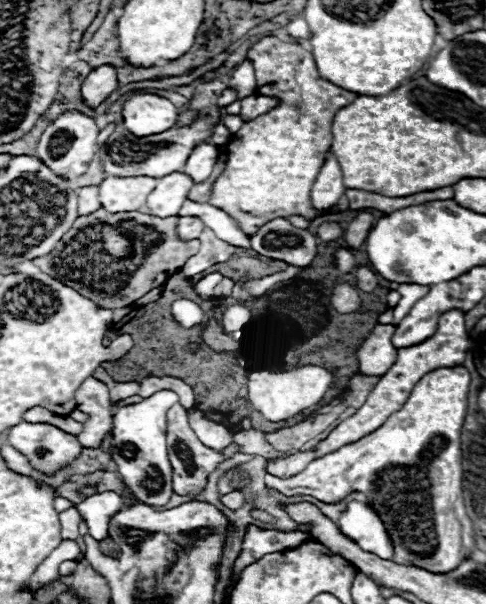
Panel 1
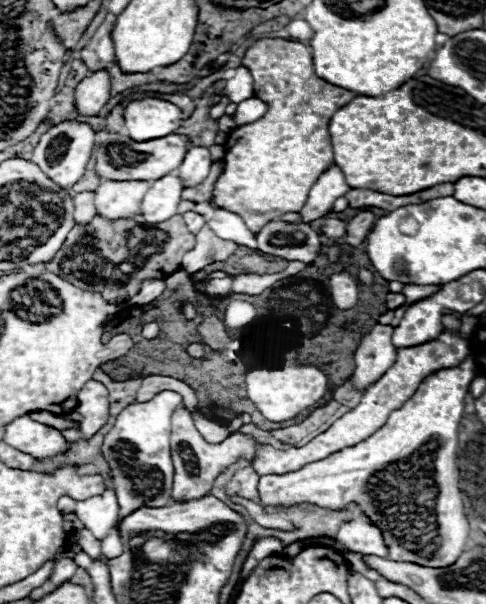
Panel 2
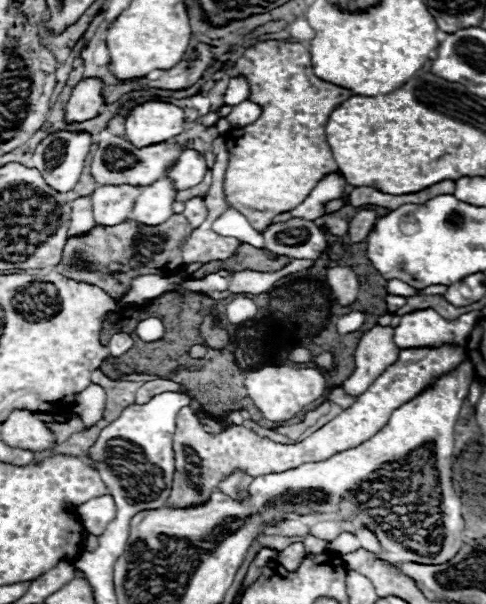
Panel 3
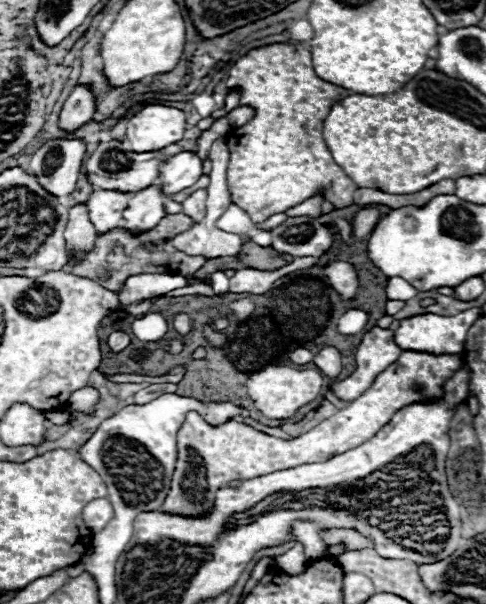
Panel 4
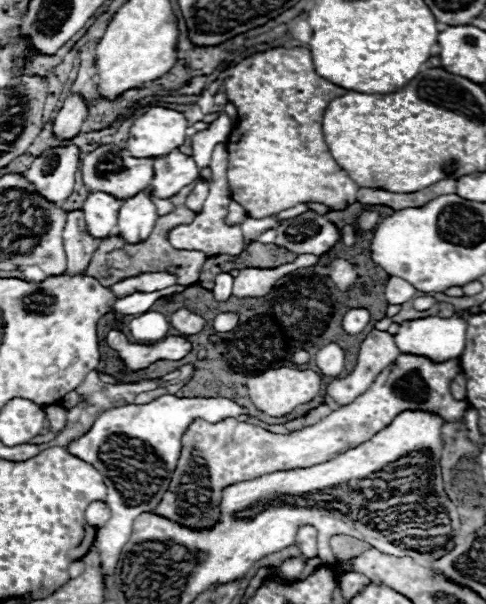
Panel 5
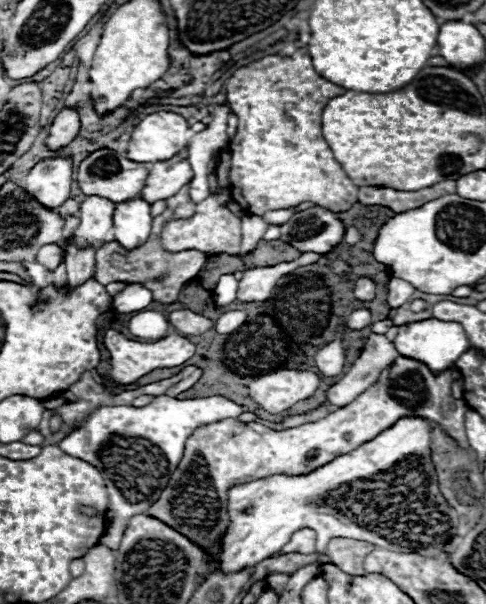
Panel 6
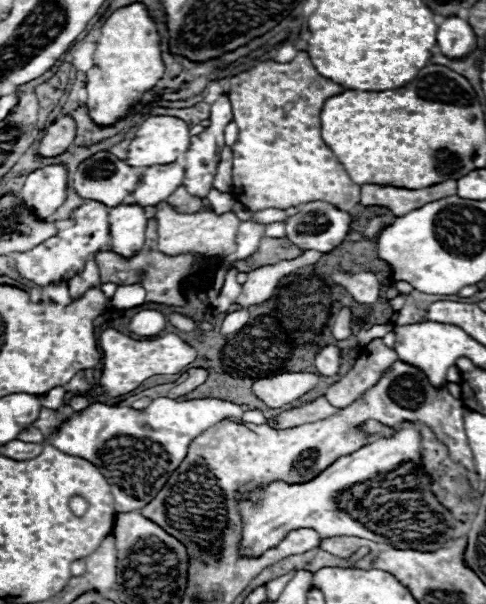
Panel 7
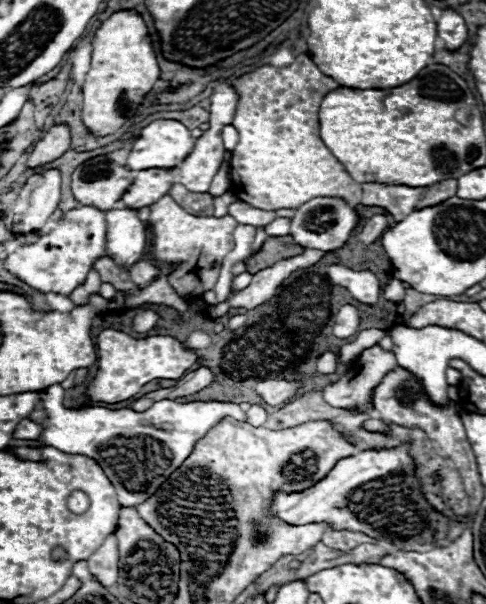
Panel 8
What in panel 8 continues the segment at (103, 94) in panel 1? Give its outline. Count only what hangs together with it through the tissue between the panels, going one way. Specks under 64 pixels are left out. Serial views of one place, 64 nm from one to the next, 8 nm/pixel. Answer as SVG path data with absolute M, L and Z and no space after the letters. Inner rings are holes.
M54 124L48 128L44 138L34 146L28 156L28 166L40 166L60 158L70 148L70 128L66 124Z

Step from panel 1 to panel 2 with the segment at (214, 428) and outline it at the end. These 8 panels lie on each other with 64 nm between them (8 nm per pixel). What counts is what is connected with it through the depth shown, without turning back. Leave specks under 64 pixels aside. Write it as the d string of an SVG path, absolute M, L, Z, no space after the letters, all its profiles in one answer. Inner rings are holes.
M192 412L192 418L194 418L194 426L202 434L202 438L206 438L206 442L210 442L210 444L218 444L218 442L222 442L222 440L226 440L230 436L226 426L222 426L222 424L218 424L214 420L208 420L200 412Z

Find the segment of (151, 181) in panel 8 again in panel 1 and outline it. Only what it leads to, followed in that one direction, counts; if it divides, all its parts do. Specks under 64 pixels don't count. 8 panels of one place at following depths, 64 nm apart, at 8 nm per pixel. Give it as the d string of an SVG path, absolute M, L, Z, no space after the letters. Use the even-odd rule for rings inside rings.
M200 144L194 148L194 152L190 154L184 172L190 174L194 178L194 182L204 182L210 174L214 164L218 162L218 146L216 144Z

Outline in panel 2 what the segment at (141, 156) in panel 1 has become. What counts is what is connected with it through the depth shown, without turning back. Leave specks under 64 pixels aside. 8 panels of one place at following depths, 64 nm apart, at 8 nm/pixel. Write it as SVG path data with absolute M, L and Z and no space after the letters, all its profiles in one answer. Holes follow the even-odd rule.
M114 132L108 134L98 148L96 172L102 180L158 180L182 164L188 148L190 140L184 134L168 134L166 138L154 138L150 142L134 142L132 138Z

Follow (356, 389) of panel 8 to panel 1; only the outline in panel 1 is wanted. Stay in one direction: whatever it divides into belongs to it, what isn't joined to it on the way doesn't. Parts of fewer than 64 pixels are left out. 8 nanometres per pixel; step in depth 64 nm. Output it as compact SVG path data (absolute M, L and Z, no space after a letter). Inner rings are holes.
M376 324L376 328L370 332L370 336L364 340L364 344L358 350L358 372L366 376L382 376L396 360L396 348L392 346L390 338L394 334L396 326L392 324Z

